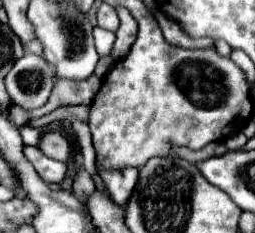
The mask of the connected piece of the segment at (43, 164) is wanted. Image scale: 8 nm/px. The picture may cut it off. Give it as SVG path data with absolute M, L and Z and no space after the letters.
M25 147L25 157L33 163L33 167L37 169L37 173L47 181L47 183L61 183L65 173L67 173L67 165L47 157L45 153L39 151L39 147Z

